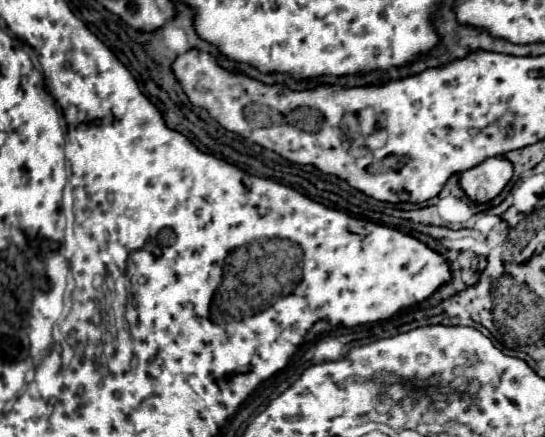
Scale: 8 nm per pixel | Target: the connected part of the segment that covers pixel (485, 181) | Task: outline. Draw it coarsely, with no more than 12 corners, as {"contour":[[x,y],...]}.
{"contour":[[489,158],[459,174],[473,202],[493,200],[507,186],[513,164]]}

